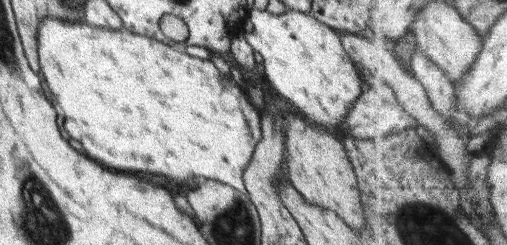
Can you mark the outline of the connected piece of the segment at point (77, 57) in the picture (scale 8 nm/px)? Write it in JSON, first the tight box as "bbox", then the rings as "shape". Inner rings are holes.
{"bbox":[37,16,262,192],"shape":[[[46,16],[40,22],[37,34],[37,50],[39,53],[39,64],[41,64],[41,74],[45,84],[49,86],[51,94],[55,96],[55,102],[59,102],[59,106],[65,110],[65,130],[67,134],[83,144],[83,152],[89,158],[101,162],[107,168],[115,168],[115,170],[131,170],[131,172],[149,172],[149,174],[159,174],[159,176],[167,176],[173,180],[181,180],[185,182],[185,178],[200,178],[202,180],[216,180],[236,188],[238,191],[246,192],[244,187],[243,173],[248,168],[257,144],[262,139],[262,130],[260,117],[262,111],[251,104],[250,98],[242,87],[236,85],[231,79],[215,67],[215,64],[209,60],[201,60],[192,57],[187,53],[181,53],[174,50],[167,43],[135,34],[125,28],[111,30],[110,28],[97,28],[91,26],[83,20],[59,20],[54,16]]]}

